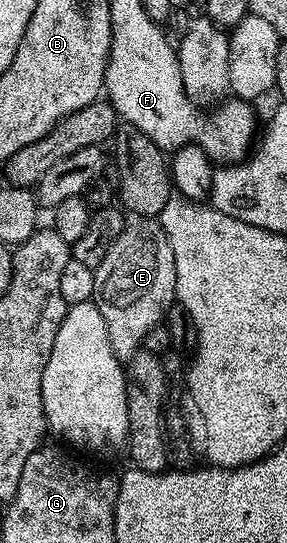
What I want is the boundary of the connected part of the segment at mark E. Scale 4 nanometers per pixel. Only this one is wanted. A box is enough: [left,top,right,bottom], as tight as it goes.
[93,218,176,362]

